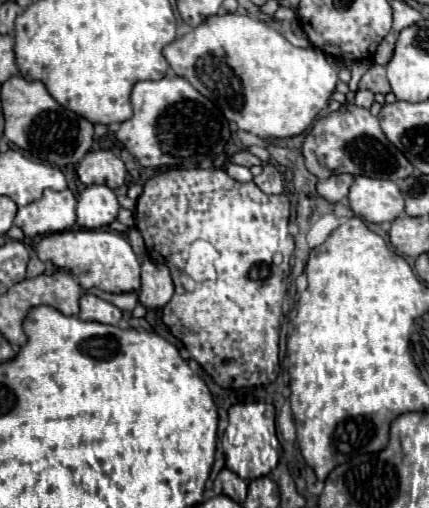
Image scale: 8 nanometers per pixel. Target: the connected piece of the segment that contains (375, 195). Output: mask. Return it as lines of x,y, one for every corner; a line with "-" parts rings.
355,176
349,202
355,216
371,224
393,222
405,212
405,198
401,196
399,186
391,180

